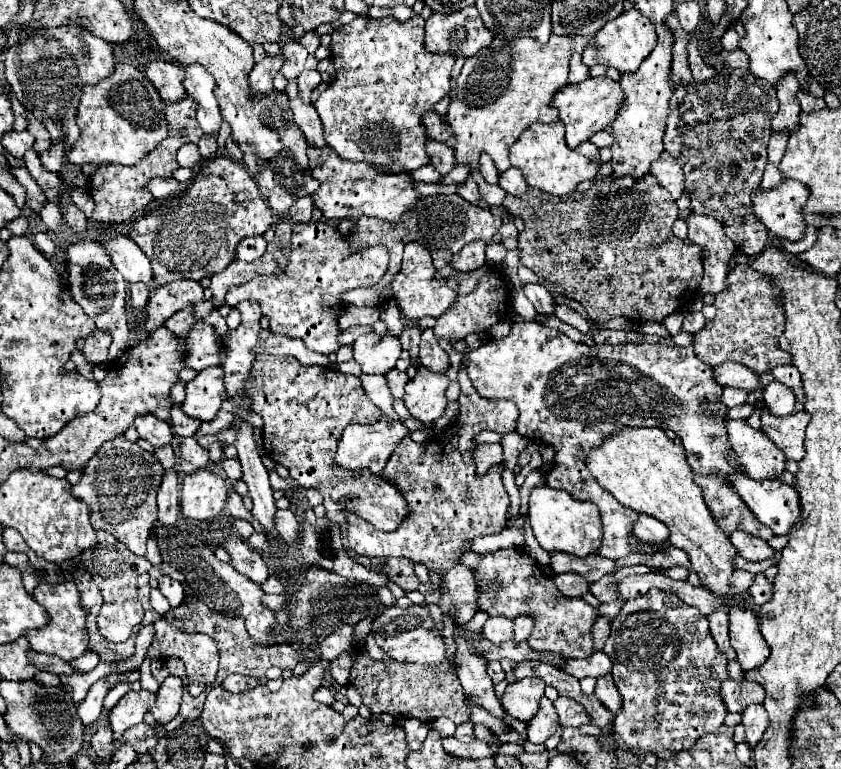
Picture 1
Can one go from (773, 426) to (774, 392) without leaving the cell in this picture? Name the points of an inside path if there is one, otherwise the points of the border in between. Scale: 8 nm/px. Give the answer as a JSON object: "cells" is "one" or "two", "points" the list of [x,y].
{"cells":"two","points":[[761,406],[765,406],[773,415],[779,417],[788,417],[789,415],[793,415],[793,413],[796,413],[796,410],[801,409]]}

